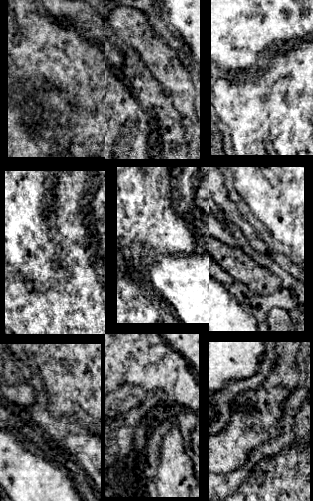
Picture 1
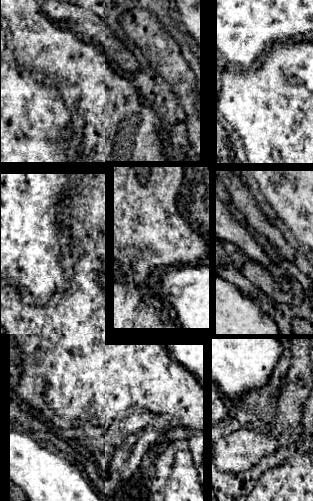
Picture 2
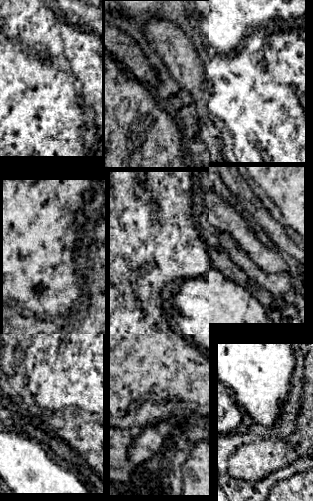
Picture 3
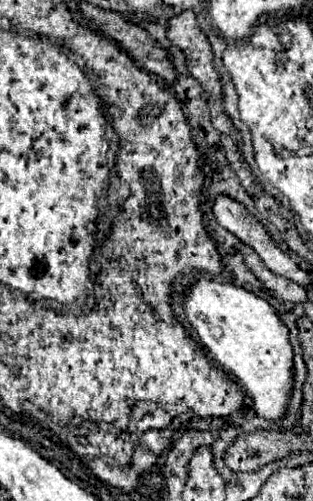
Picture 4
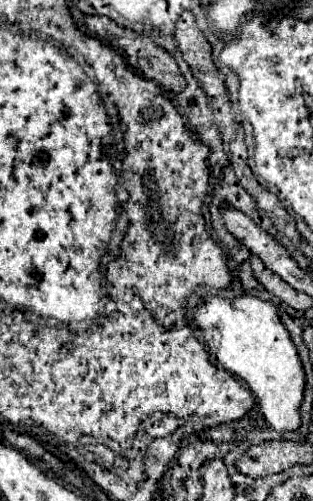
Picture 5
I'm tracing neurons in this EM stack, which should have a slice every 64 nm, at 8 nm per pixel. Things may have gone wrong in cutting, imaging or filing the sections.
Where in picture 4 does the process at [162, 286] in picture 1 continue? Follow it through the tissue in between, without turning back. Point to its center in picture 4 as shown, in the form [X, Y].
[244, 333]

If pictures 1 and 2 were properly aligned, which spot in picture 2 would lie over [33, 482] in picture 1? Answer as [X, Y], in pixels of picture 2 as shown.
[46, 472]

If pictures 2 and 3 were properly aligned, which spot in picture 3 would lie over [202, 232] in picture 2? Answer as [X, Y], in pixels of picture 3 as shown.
[198, 243]

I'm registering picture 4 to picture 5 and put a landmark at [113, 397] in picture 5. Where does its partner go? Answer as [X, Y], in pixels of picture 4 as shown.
[113, 390]

